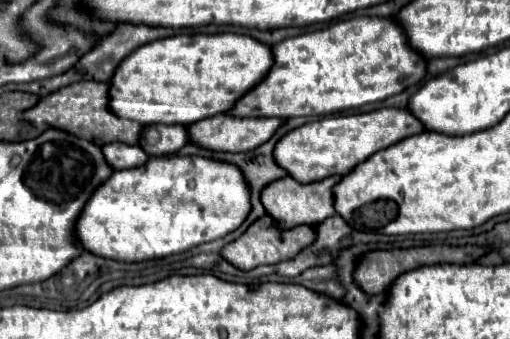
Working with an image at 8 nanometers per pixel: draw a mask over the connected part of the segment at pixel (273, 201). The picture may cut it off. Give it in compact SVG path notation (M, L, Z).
M340 175L334 177L326 177L322 181L314 181L314 183L298 183L294 177L282 177L278 181L272 181L268 187L264 187L262 191L262 203L266 207L266 211L274 217L274 221L278 223L278 227L284 229L292 229L296 225L318 225L320 221L336 215L334 209L334 185L340 183Z

